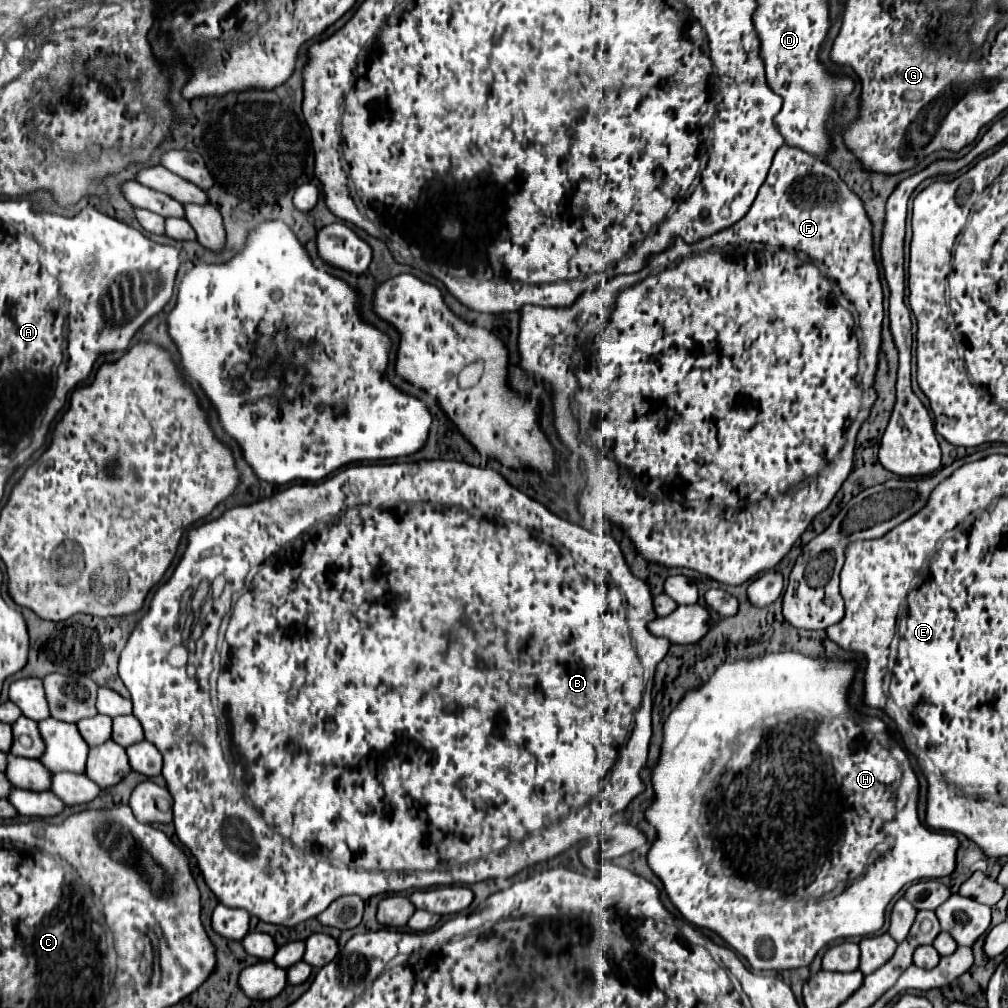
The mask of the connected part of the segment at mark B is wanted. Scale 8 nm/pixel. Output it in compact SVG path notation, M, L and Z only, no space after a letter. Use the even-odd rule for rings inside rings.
M442 459L356 465L322 483L292 485L256 503L232 507L218 519L192 529L188 539L190 545L172 577L156 591L148 613L132 631L120 655L118 671L132 695L134 715L144 727L146 739L164 757L162 775L174 797L176 835L198 859L206 885L214 891L220 903L246 909L264 923L296 927L302 921L318 917L342 895L360 895L366 901L380 893L400 893L456 883L472 885L496 877L508 879L530 865L564 853L578 841L598 837L596 833L602 833L606 815L610 817L624 811L628 803L644 791L640 769L646 763L652 737L654 673L656 665L666 657L672 645L668 639L648 631L648 623L656 619L650 587L646 581L632 575L620 545L610 535L598 535L556 517L544 505L512 487L500 473ZM262 563L264 565L256 573L250 589L234 605L220 653L220 721L228 725L232 741L232 759L226 761L218 739L218 719L210 701L208 677L212 673L212 651L216 649L216 635L222 620L232 609L232 593L240 591L248 571ZM218 575L226 579L226 587L224 593L214 599L214 621L198 639L198 653L202 655L198 671L194 677L188 677L186 667L176 669L166 661L170 647L178 645L182 637L180 601L186 591L194 593L200 581L212 581Z

